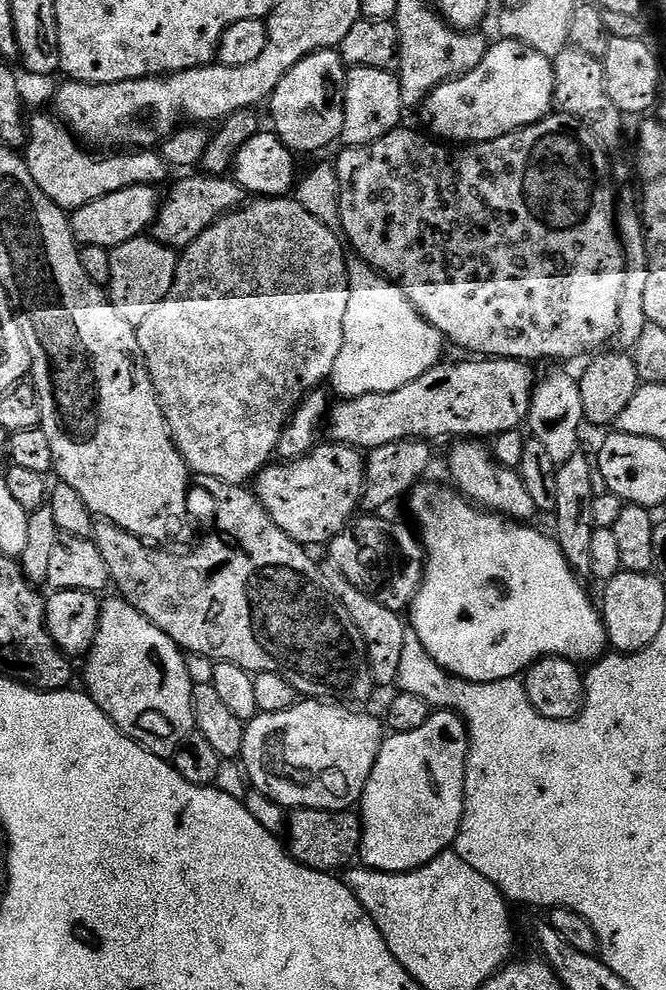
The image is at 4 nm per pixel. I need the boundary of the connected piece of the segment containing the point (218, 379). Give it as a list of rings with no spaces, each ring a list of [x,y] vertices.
[[[256,198],[245,203],[244,207],[237,208],[235,212],[229,212],[221,220],[215,220],[190,247],[179,253],[170,296],[158,302],[154,310],[150,310],[146,322],[136,328],[136,337],[140,355],[144,358],[156,397],[162,406],[162,414],[172,432],[172,441],[195,475],[197,472],[200,478],[247,485],[277,455],[284,428],[299,404],[311,392],[317,391],[323,385],[320,384],[323,380],[325,383],[331,377],[334,362],[338,362],[338,354],[342,354],[346,302],[350,302],[349,261],[344,260],[344,252],[346,253],[346,248],[341,237],[333,229],[318,222],[318,218],[314,218],[314,214],[310,214],[310,210],[302,207],[295,198]]]

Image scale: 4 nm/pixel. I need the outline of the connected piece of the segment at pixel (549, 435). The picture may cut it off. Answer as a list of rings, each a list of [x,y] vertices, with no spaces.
[[[548,372],[541,380],[539,377],[532,393],[526,428],[535,440],[542,442],[542,447],[556,465],[570,462],[570,458],[581,451],[580,427],[585,427],[585,424],[579,379],[568,372]]]

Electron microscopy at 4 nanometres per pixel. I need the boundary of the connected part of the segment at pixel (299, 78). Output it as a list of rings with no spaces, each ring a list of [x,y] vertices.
[[[339,51],[315,52],[277,86],[270,97],[272,104],[272,120],[274,131],[283,144],[300,152],[316,152],[327,144],[337,143],[340,140],[342,130],[342,118],[344,117],[344,94],[342,85],[346,75],[346,65],[340,58]]]

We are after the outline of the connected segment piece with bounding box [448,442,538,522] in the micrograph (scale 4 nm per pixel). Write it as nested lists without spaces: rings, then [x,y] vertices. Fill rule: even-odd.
[[[464,442],[461,448],[456,448],[448,456],[448,468],[456,479],[455,487],[460,495],[467,496],[473,505],[487,511],[495,512],[517,522],[531,521],[532,515],[537,515],[534,498],[526,491],[519,471],[507,468],[496,459],[493,449],[484,442]]]

